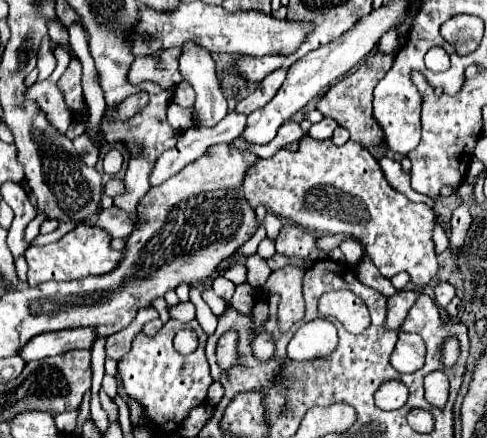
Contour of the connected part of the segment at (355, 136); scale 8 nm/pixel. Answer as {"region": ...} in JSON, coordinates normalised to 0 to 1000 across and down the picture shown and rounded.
{"region":[[[758,123],[754,137],[725,169],[717,169],[713,178],[704,178],[688,196],[680,196],[676,210],[651,237],[655,256],[684,269],[696,288],[713,292],[717,306],[721,306],[721,320],[741,329],[741,333],[782,333],[782,329],[791,329],[791,311],[782,306],[782,292],[774,288],[774,279],[762,260],[762,251],[766,251],[762,228],[766,228],[766,201],[791,174],[791,164],[799,164],[803,146],[807,146],[807,128]]]}

